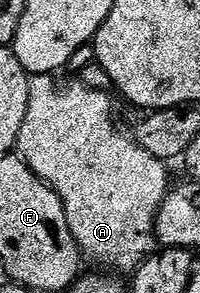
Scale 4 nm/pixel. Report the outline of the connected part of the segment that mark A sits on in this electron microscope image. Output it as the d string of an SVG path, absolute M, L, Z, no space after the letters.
M53 75L30 76L29 106L16 148L31 171L59 195L63 211L67 211L71 235L75 235L82 254L101 265L132 271L155 249L157 212L171 188L166 162L151 156L113 122L113 101L103 90L92 89L81 81L60 85L57 79Z

